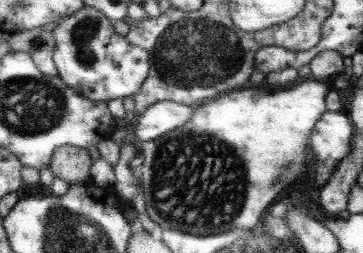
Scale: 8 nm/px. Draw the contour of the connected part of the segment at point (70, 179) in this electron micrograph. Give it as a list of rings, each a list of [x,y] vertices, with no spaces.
[[[66,145],[53,150],[47,168],[51,170],[53,178],[73,184],[82,182],[89,177],[91,163],[86,149]]]

